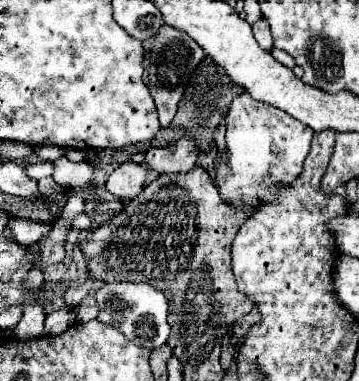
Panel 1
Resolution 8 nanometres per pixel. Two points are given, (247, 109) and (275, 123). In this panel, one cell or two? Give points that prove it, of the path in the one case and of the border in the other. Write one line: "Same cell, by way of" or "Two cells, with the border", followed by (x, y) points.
Same cell, by way of (261, 116)

